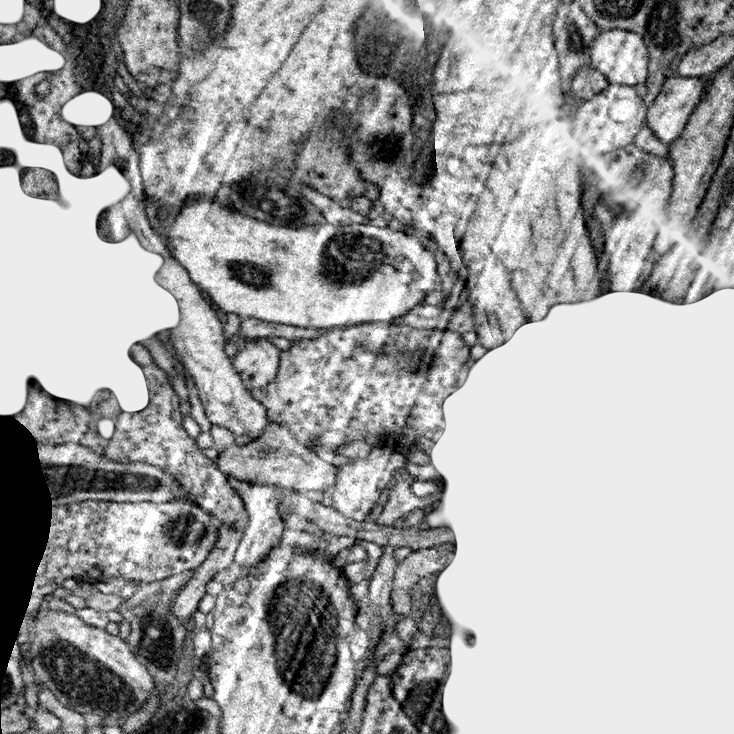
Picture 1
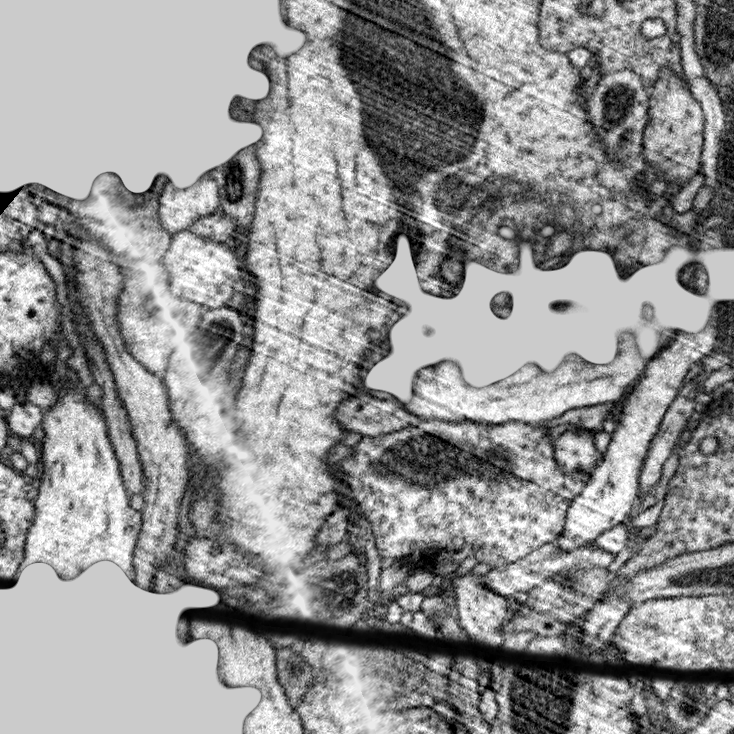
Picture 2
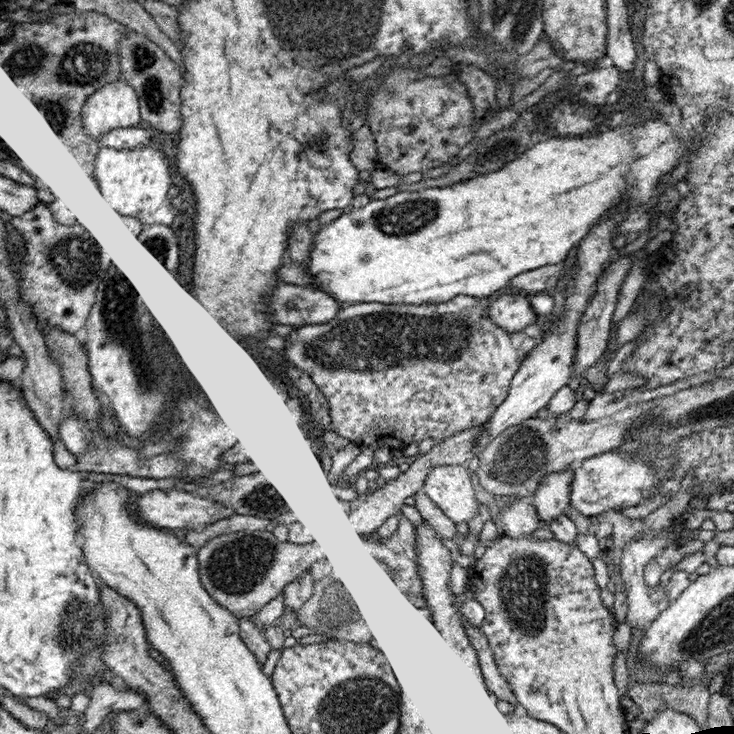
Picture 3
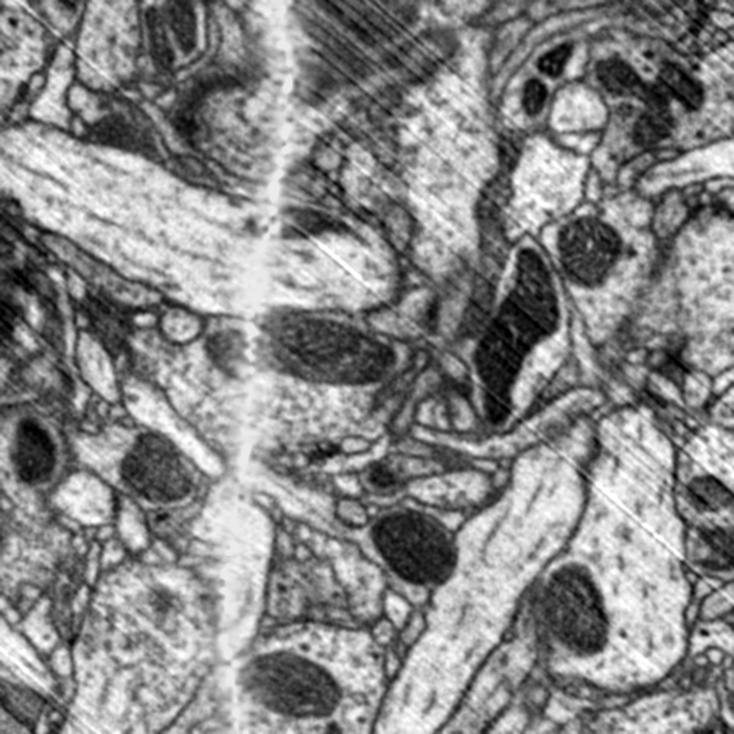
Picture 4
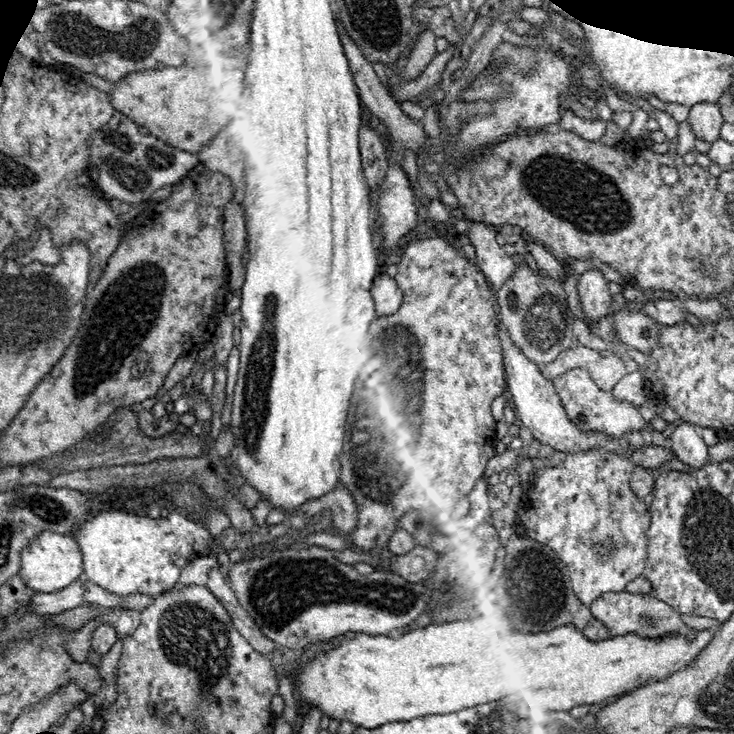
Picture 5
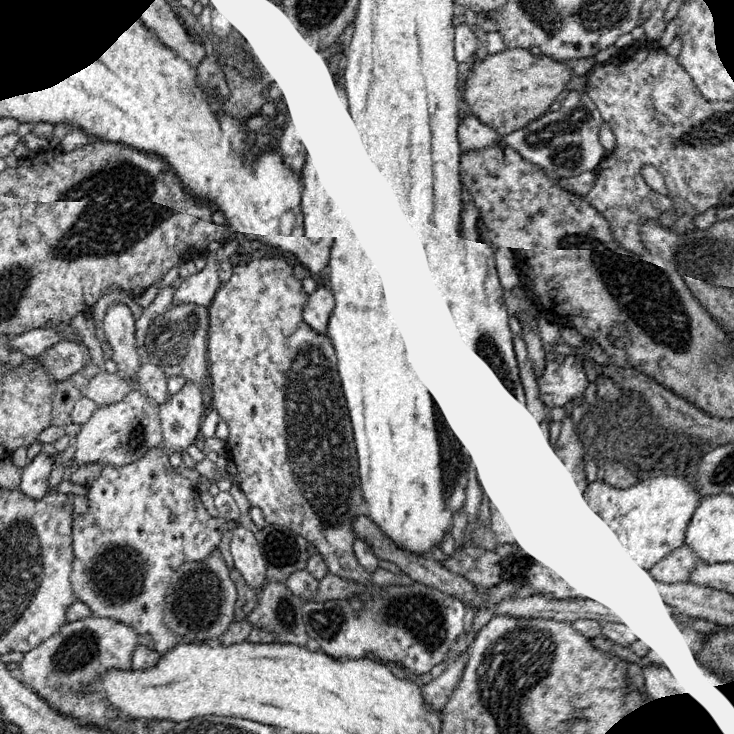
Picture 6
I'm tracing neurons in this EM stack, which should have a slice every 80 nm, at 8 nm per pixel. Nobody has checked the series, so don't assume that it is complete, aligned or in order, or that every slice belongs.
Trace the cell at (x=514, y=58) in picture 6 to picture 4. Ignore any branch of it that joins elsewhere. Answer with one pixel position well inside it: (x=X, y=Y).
(x=107, y=40)

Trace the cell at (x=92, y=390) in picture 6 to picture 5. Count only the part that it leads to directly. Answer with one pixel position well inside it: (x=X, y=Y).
(x=606, y=372)

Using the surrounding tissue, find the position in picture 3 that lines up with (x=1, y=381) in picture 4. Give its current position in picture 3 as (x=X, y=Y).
(x=681, y=366)

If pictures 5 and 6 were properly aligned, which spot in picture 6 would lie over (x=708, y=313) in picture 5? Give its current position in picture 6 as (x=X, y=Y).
(x=6, y=340)

